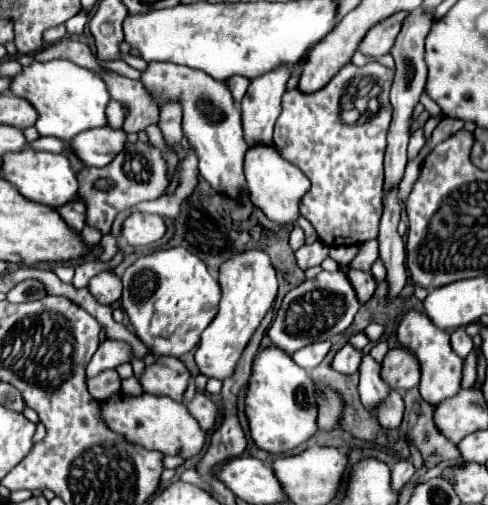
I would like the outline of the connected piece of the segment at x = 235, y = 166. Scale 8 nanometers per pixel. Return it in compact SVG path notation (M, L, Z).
M158 61L148 63L148 67L142 71L140 81L154 97L158 107L168 101L178 101L182 105L182 131L198 157L200 175L216 191L224 191L228 197L236 199L240 195L240 189L246 185L242 165L248 145L242 133L240 109L236 107L228 85L224 81L214 81L208 73L202 73L198 69Z

